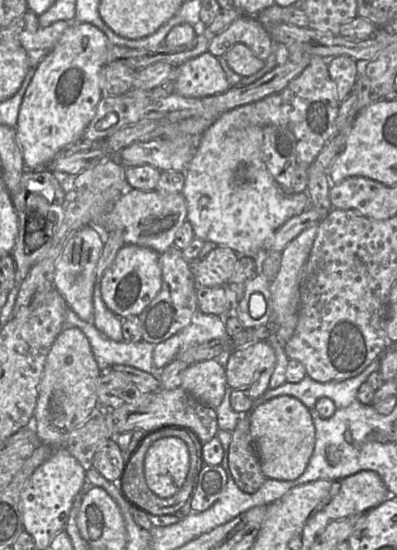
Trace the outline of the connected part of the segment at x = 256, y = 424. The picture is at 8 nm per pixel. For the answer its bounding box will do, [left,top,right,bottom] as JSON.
[247,395,315,481]

